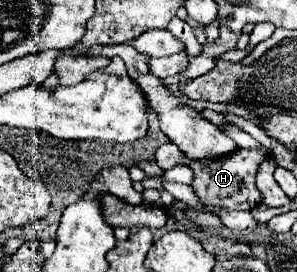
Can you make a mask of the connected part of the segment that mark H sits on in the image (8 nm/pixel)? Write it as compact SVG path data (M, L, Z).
M168 142L162 144L156 150L156 160L158 166L162 170L172 168L176 164L188 164L194 170L194 180L192 180L192 190L194 194L200 198L200 202L208 208L220 208L224 212L238 212L238 210L252 210L256 206L262 204L262 192L256 186L256 172L258 166L270 156L270 150L266 146L254 148L254 150L246 150L246 148L238 148L226 156L218 156L218 158L202 158L202 160L190 160L186 156L182 156L182 150Z

